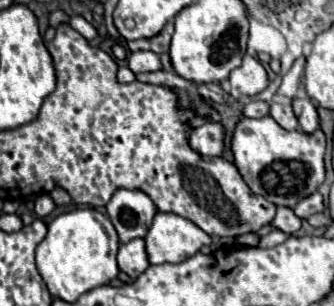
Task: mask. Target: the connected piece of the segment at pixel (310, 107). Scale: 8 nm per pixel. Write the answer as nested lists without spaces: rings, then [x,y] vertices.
[[[292,99],[292,107],[294,107],[294,113],[300,121],[302,131],[312,133],[318,129],[318,113],[316,113],[316,107],[310,99]]]

